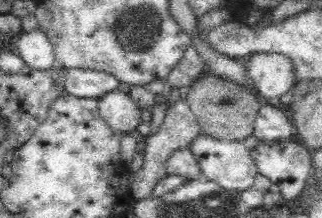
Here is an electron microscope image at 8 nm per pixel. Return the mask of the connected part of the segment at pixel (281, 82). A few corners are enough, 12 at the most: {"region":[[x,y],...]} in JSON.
{"region":[[253,53],[245,67],[255,94],[276,102],[294,86],[285,55]]}

